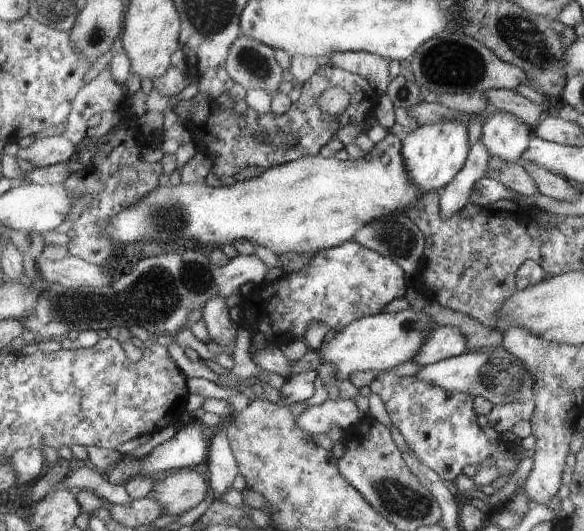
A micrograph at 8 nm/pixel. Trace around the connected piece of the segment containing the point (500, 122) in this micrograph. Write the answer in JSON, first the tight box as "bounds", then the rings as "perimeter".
{"bounds":[481,110,533,163],"perimeter":[[[497,110],[483,126],[481,139],[487,145],[489,153],[503,162],[518,163],[529,149],[533,127],[513,113]]]}

